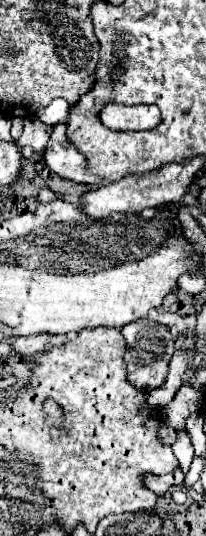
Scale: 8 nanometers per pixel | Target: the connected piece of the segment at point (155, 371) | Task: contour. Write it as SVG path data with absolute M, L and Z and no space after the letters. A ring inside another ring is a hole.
M149 318L135 320L121 328L127 342L125 362L129 368L129 380L139 388L153 390L165 382L173 352L151 352L151 348L155 350L155 346L159 346L163 332L167 332L167 326Z

